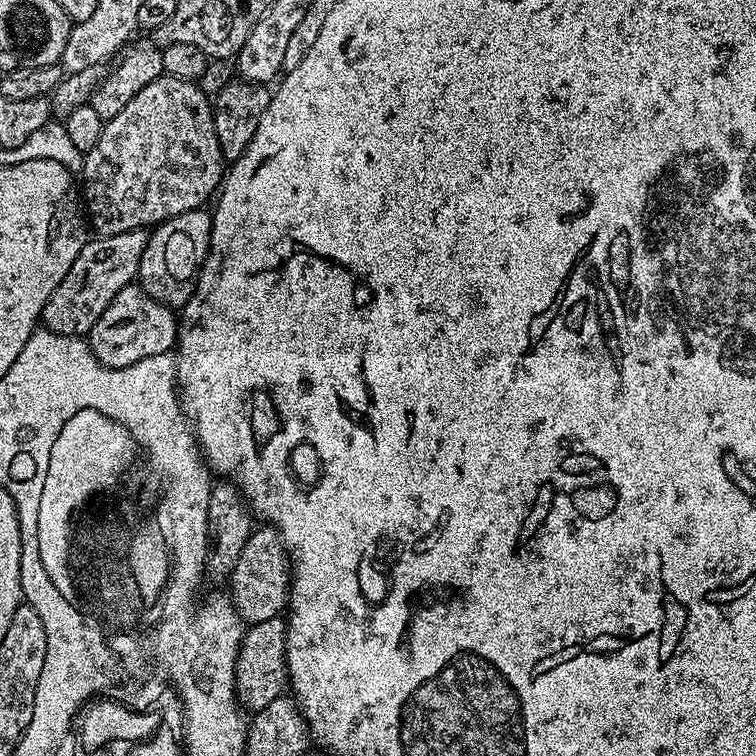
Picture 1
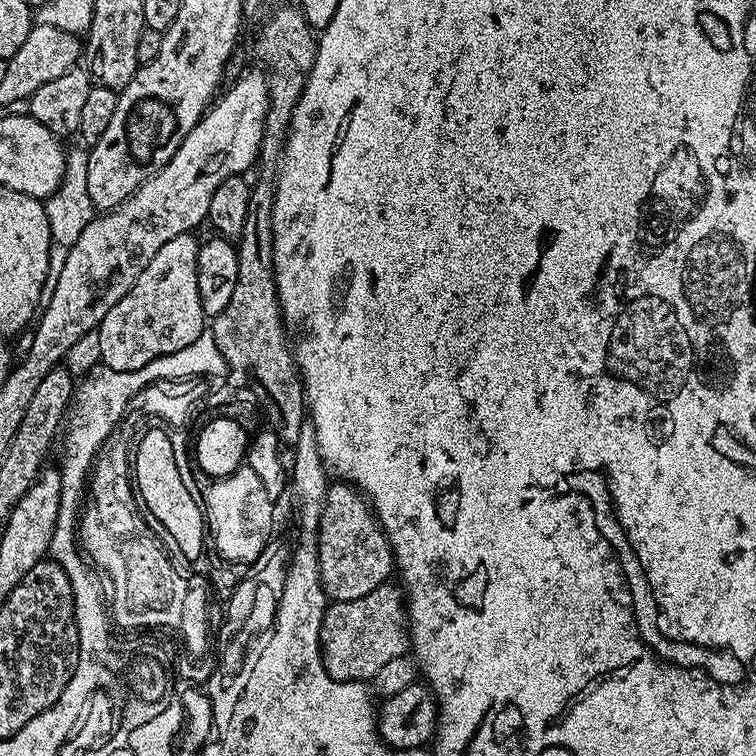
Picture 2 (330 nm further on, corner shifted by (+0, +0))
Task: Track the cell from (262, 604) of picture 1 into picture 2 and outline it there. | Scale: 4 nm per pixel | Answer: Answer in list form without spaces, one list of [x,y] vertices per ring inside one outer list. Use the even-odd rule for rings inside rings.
[[[332,482],[325,493],[324,509],[318,513],[318,535],[320,538],[320,581],[324,584],[325,596],[333,601],[362,598],[378,586],[389,583],[394,572],[394,557],[388,535],[377,520],[371,503],[362,495],[359,488],[343,482]]]

